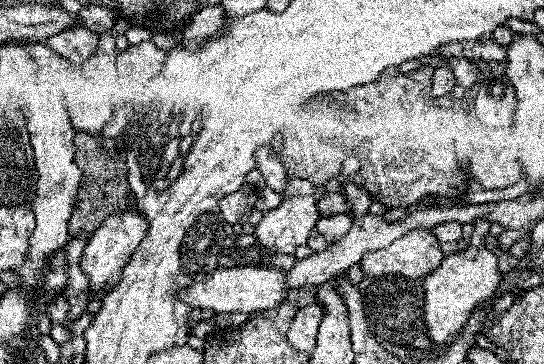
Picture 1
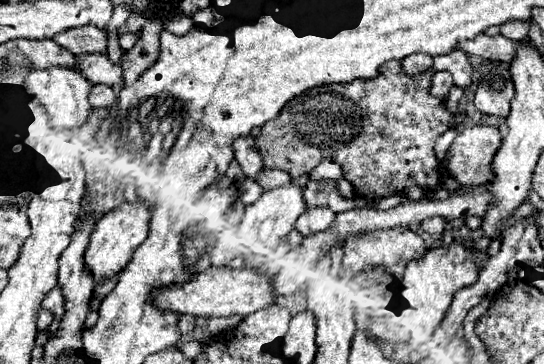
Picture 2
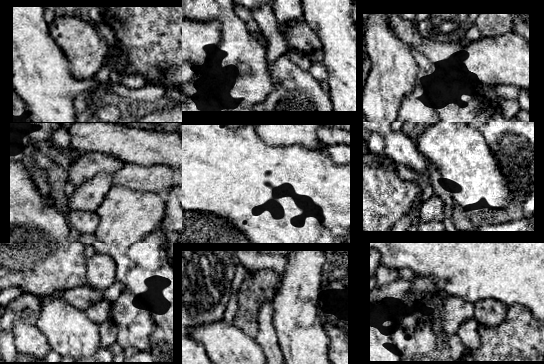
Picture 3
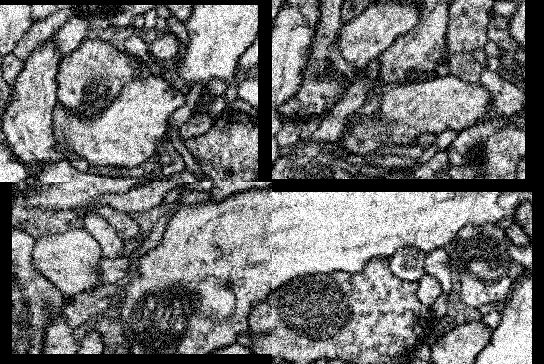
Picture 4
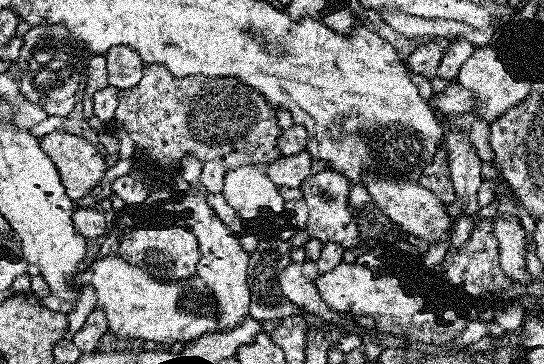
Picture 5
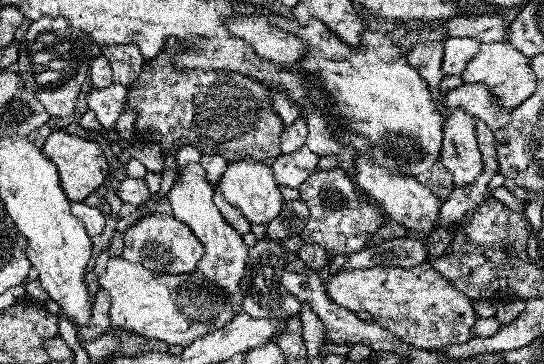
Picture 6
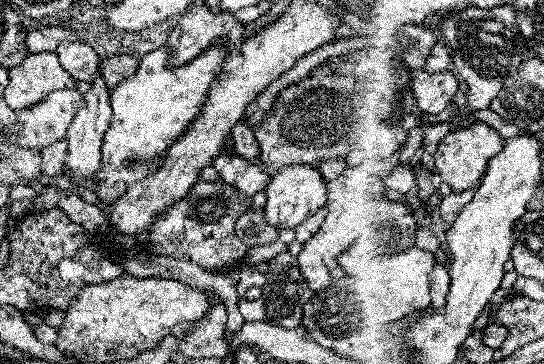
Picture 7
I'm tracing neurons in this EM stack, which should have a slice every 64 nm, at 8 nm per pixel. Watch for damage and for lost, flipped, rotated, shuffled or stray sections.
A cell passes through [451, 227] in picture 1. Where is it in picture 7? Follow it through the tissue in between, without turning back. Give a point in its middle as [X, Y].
[452, 204]

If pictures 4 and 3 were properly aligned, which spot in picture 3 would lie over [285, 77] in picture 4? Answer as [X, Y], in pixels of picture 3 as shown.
[321, 8]

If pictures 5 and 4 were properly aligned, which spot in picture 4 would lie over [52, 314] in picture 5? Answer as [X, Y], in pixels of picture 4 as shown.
[204, 136]

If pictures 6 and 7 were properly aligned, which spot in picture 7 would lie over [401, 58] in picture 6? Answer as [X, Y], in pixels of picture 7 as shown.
[142, 69]

